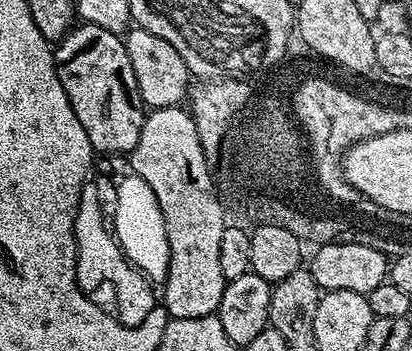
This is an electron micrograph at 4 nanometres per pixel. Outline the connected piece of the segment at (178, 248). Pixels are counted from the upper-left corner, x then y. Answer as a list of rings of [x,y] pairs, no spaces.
[[[180,106],[149,111],[130,160],[131,171],[154,190],[165,219],[170,260],[168,276],[162,285],[162,306],[174,320],[213,315],[220,307],[226,283],[218,259],[226,209],[215,183],[208,181],[202,142],[191,115]]]

